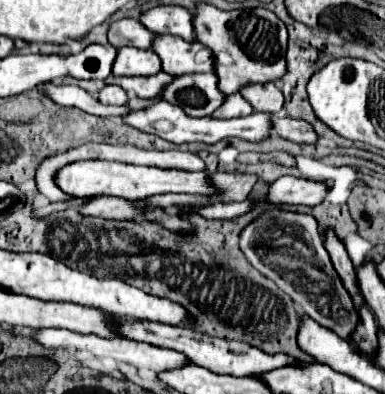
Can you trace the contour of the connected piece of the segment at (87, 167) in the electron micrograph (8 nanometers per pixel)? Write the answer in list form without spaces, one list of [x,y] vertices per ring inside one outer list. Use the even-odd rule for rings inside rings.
[[[82,160],[64,166],[56,174],[56,184],[72,194],[72,196],[100,196],[112,194],[128,200],[144,198],[150,194],[164,192],[190,192],[190,194],[214,194],[214,188],[208,184],[206,172],[184,172],[184,170],[162,170],[150,166],[134,166],[122,162],[106,162],[106,160]]]

